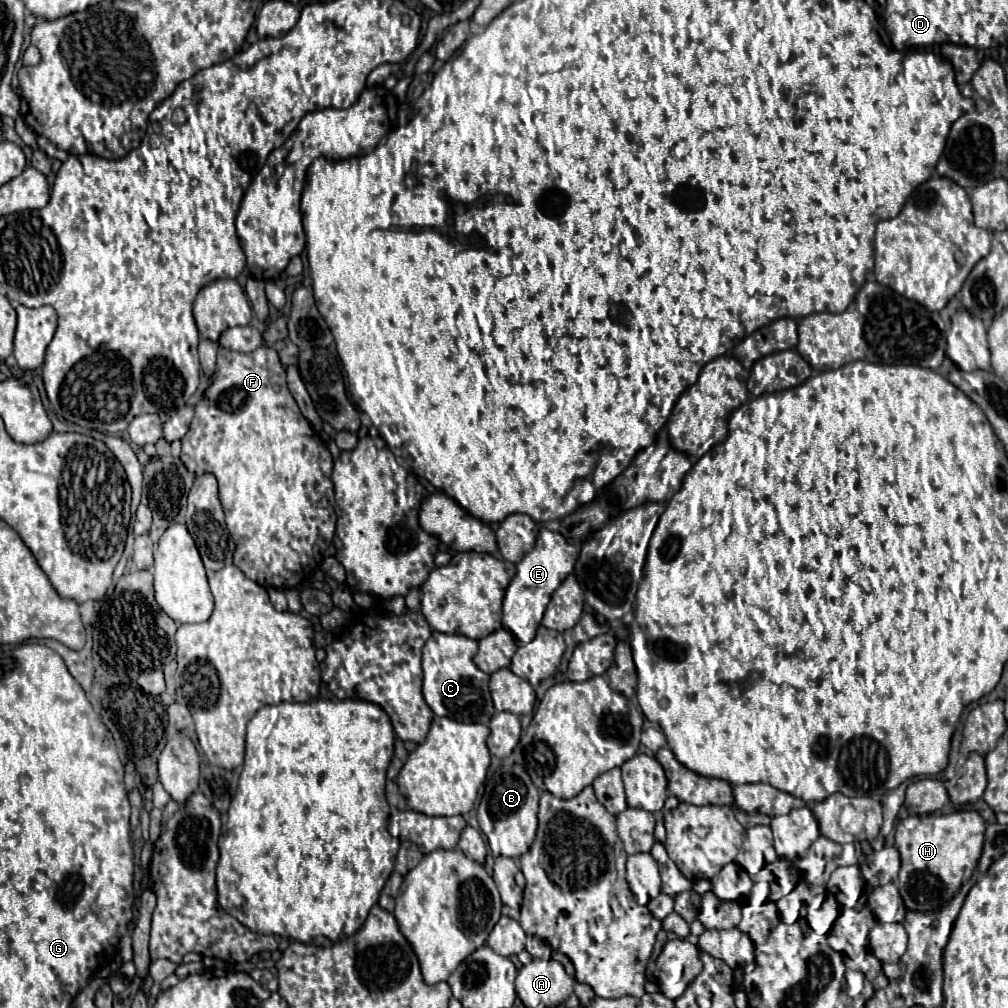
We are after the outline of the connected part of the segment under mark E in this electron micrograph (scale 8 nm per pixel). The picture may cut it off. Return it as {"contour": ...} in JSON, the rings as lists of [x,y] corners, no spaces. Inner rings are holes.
{"contour":[[[541,529],[533,551],[529,551],[517,563],[517,573],[515,573],[513,581],[509,583],[509,587],[505,591],[505,599],[503,599],[501,619],[503,619],[503,625],[515,635],[515,639],[519,639],[521,643],[529,643],[535,637],[535,631],[543,619],[543,611],[545,611],[547,603],[551,601],[553,591],[573,571],[577,553],[579,553],[579,549],[575,545],[567,543],[567,539],[563,535]]]}

